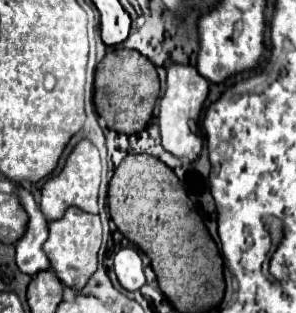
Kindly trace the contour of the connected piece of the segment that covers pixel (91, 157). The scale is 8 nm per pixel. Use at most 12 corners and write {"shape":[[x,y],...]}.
{"shape":[[81,139],[41,189],[47,221],[99,213],[99,149]]}

